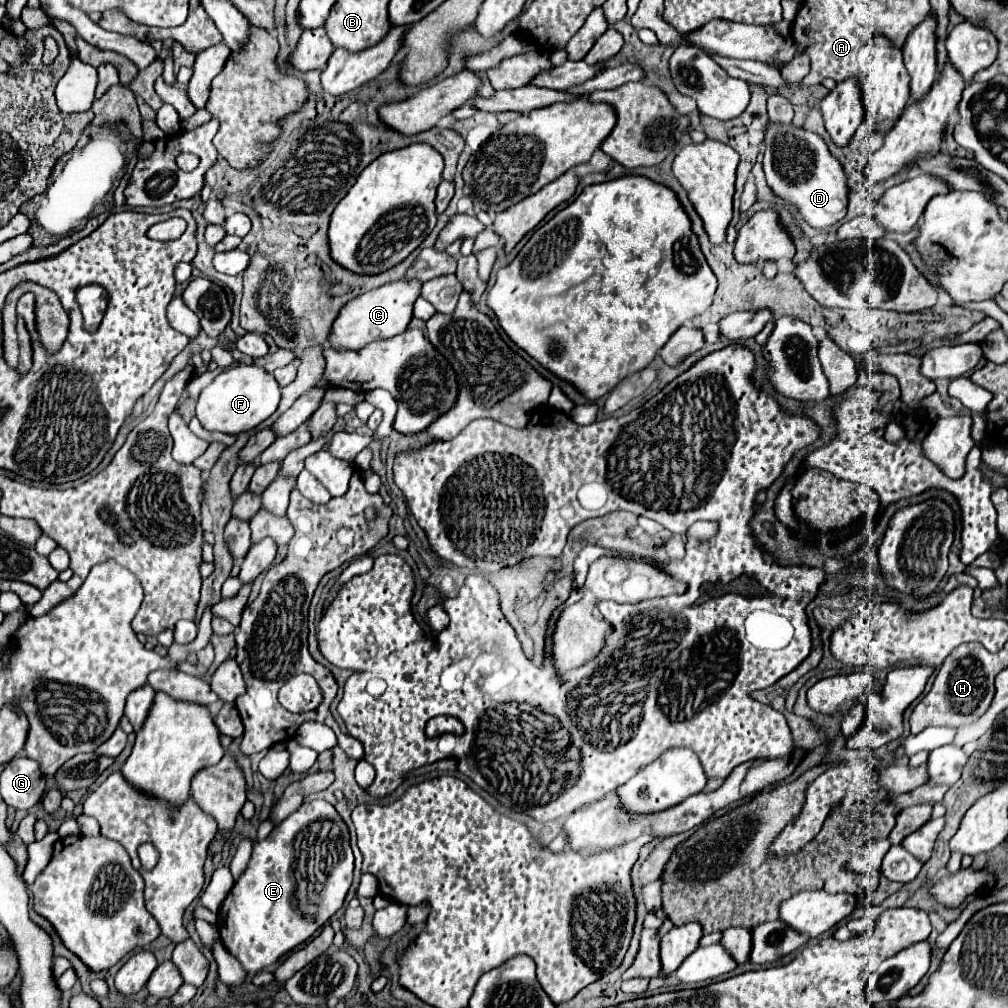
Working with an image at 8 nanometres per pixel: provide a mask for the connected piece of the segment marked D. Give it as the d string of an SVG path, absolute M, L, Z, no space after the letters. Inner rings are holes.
M769 123L765 131L765 143L767 149L763 157L763 171L767 185L779 199L793 205L801 219L815 229L831 227L845 217L849 201L849 177L839 159L831 155L821 135L793 125Z

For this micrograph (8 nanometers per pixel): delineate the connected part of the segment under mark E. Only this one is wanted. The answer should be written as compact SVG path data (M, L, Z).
M307 801L269 833L265 841L253 845L251 861L245 873L229 891L219 909L219 937L225 949L243 965L247 973L257 973L275 965L285 953L307 941L335 911L353 881L353 851L349 845L349 829L335 807L325 801Z

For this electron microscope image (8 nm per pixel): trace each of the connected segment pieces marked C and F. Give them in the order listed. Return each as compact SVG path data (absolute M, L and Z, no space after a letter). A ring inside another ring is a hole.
M399 279L355 297L347 305L343 305L339 315L335 317L327 337L329 347L335 351L355 351L369 345L371 341L403 333L413 317L413 303L419 297L419 289L421 289L419 281Z
M237 365L221 371L211 385L207 385L197 401L197 419L209 431L237 435L255 429L277 411L281 401L281 387L271 373L255 365Z

